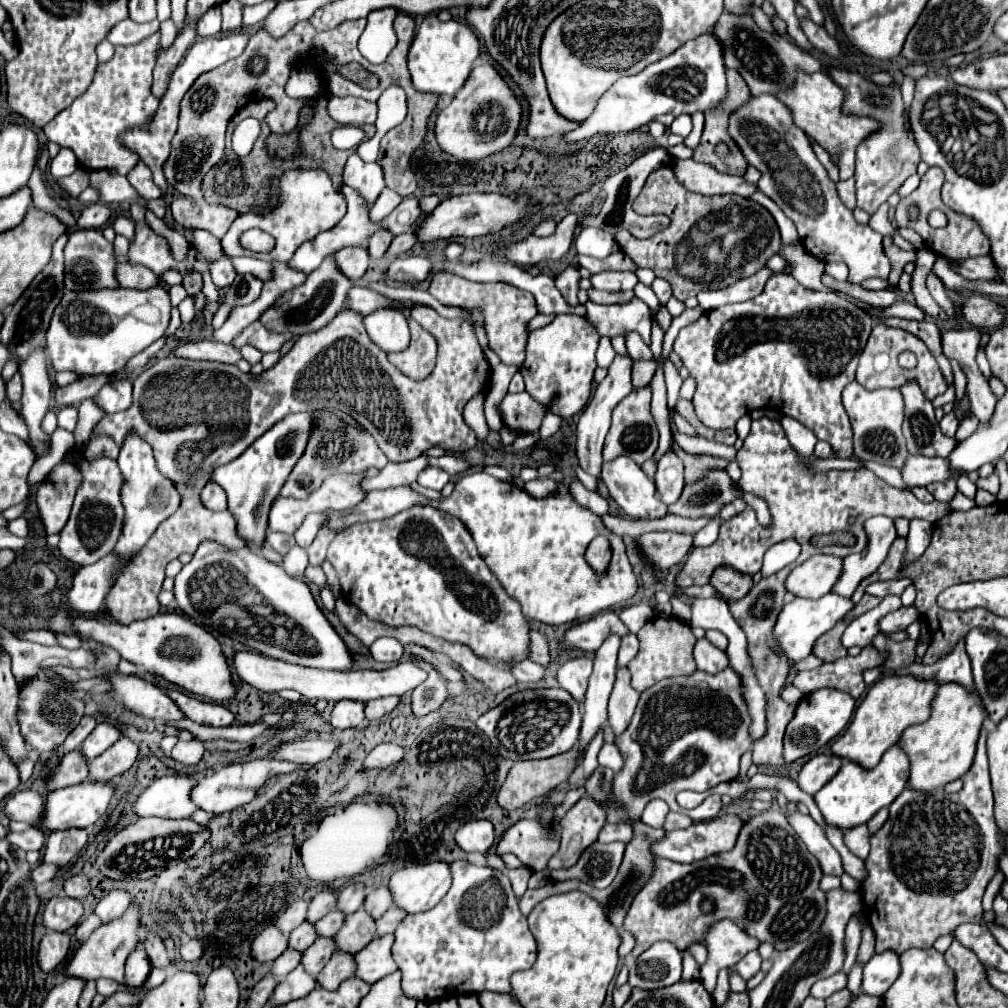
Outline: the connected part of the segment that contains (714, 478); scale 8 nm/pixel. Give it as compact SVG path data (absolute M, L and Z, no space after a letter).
M710 469L702 479L688 483L668 511L680 517L716 517L724 505L736 499L744 499L748 505L754 501L752 495L744 493L740 485L730 479L726 469Z

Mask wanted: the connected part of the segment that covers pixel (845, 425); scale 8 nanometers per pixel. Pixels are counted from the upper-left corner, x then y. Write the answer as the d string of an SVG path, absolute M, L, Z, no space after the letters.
M776 273L768 279L758 297L706 311L696 323L684 327L674 341L674 351L682 357L690 377L698 383L692 402L698 419L706 427L734 427L736 421L752 409L776 407L806 425L818 439L828 441L834 449L834 457L852 459L852 427L840 395L842 389L854 381L858 357L872 327L874 319L848 301L848 297L834 291L810 291L794 277Z

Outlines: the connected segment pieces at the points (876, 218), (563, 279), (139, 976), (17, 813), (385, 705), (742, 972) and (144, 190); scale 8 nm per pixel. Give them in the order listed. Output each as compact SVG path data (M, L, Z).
M883 203L876 213L870 217L868 225L874 229L874 231L878 231L880 235L884 235L884 237L892 237L894 233L894 227L890 225L890 220L888 218L889 204Z
M566 267L566 269L556 277L556 287L558 287L558 291L564 295L564 299L566 299L570 305L580 305L578 299L576 299L578 279L580 279L580 273L578 273L574 267Z
M138 947L136 951L130 953L130 957L126 961L126 985L128 987L142 987L150 975L150 969L152 969L152 965L150 965L144 949Z
M24 789L16 791L6 801L6 815L14 821L24 821L28 825L40 823L40 817L44 817L44 797L38 791Z
M382 697L372 699L366 703L366 719L368 721L380 721L384 715L392 713L400 703L400 697Z
M752 951L752 953L746 953L730 971L736 971L744 981L748 981L760 971L760 963L762 963L762 957L758 955L758 951Z
M142 161L132 169L132 173L128 173L128 181L130 181L130 185L132 185L144 199L156 199L156 197L162 195L160 187L156 187L156 183L152 181L150 169L148 169Z

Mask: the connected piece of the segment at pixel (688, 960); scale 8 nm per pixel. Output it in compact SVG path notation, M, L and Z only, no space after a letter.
M684 953L684 971L682 971L682 979L698 979L700 977L700 965L694 961L694 957L690 953Z

